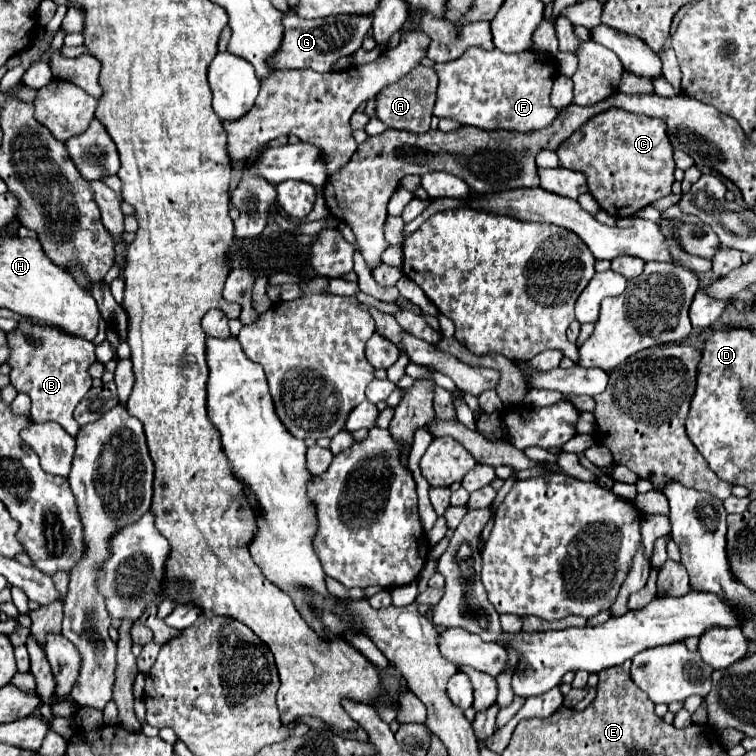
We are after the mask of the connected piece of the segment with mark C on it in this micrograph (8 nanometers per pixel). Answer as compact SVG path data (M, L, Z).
M619 107L593 115L557 149L557 155L561 167L587 175L589 193L603 211L617 219L631 217L639 209L669 195L675 181L673 145L667 135L666 123Z

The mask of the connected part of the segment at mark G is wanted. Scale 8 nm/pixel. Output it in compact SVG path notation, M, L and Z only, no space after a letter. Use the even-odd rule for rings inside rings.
M287 13L283 17L285 33L281 47L267 59L267 65L271 69L313 69L319 73L327 73L331 65L339 57L353 55L365 35L371 29L371 17L355 17L355 15L335 15L335 17L325 17L325 19L303 19L293 13Z

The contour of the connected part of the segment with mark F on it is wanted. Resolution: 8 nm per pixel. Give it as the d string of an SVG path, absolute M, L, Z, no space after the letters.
M469 47L459 59L435 65L439 75L435 117L455 119L459 125L483 131L533 133L547 127L557 109L549 103L556 71L539 52L503 53L495 48L485 51Z

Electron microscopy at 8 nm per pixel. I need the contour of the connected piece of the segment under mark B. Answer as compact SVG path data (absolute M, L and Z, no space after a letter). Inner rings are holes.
M29 319L21 321L15 331L7 335L11 345L11 357L9 365L11 369L11 383L23 391L29 393L33 407L31 417L35 423L47 423L55 421L59 423L71 437L77 435L79 425L73 419L73 409L83 399L83 395L91 389L91 377L87 373L89 365L95 363L95 345L91 341L85 341L81 337L73 337L65 331L53 329L53 327L41 327L33 325ZM29 339L43 341L41 347L33 347Z

